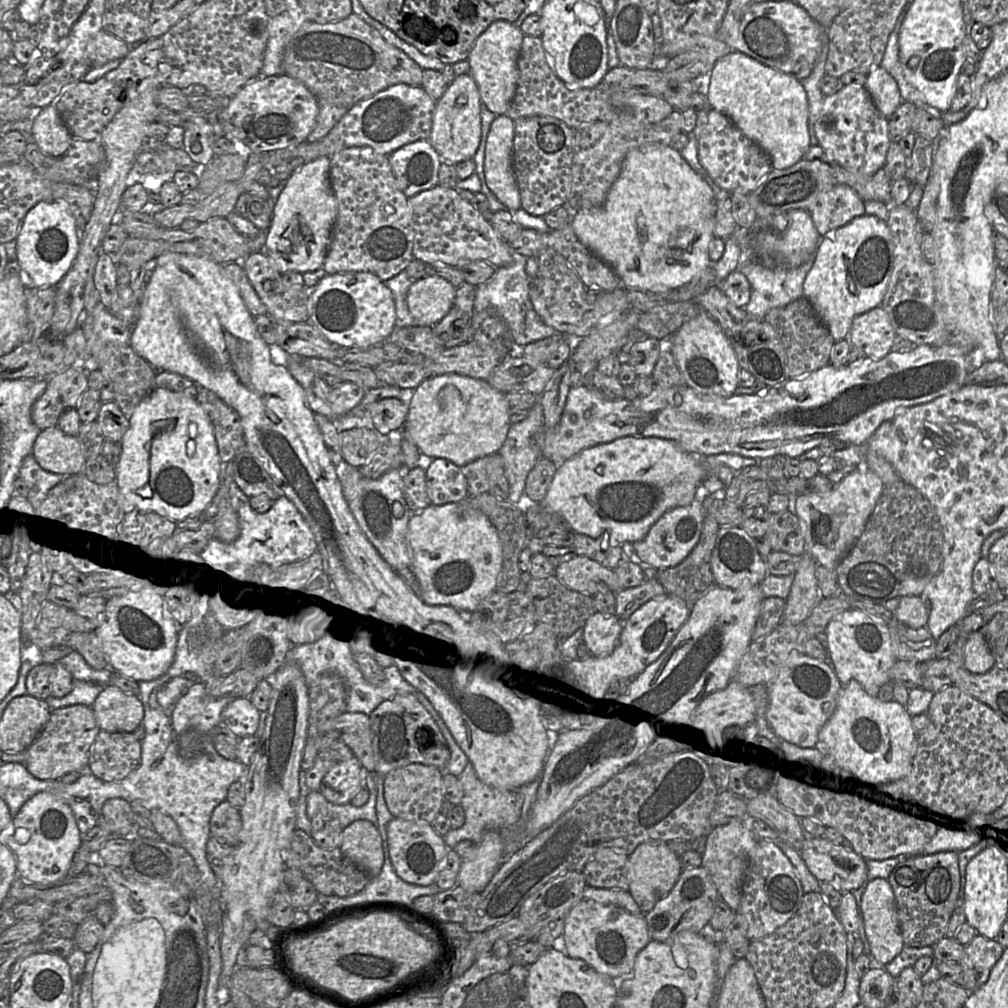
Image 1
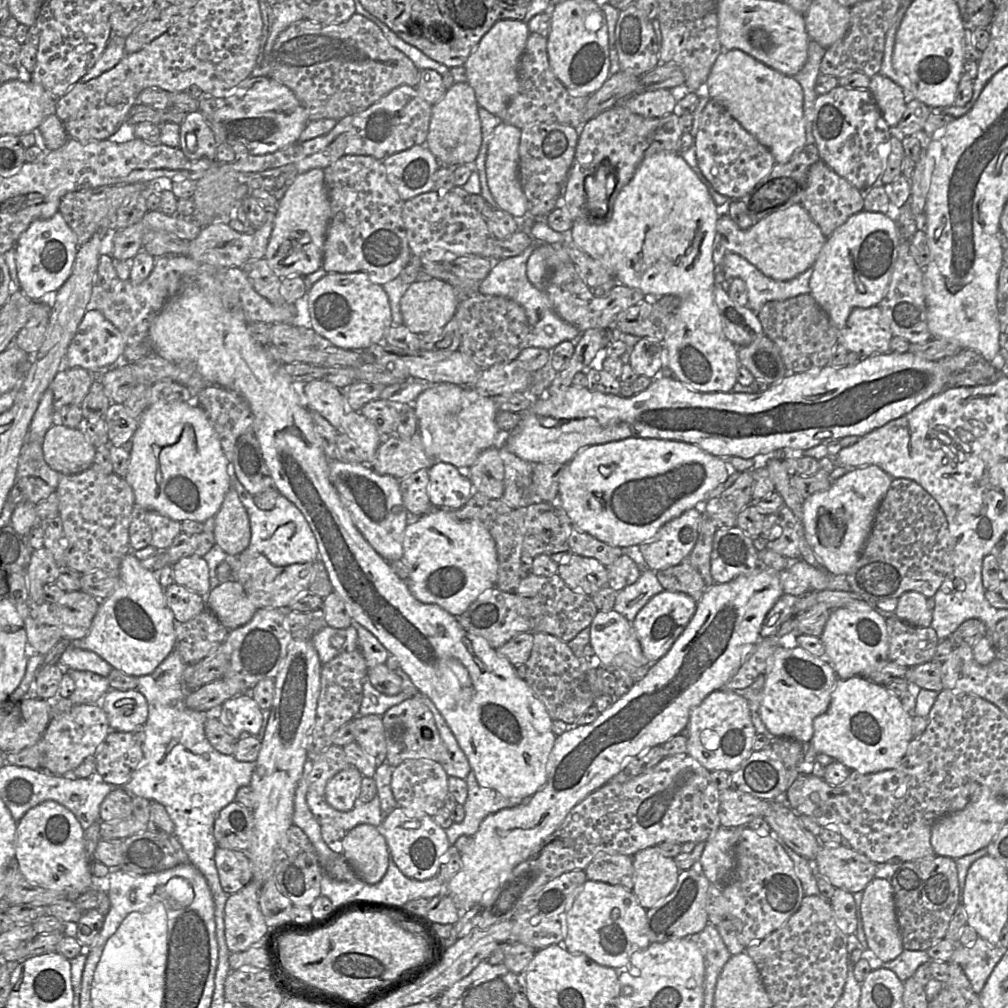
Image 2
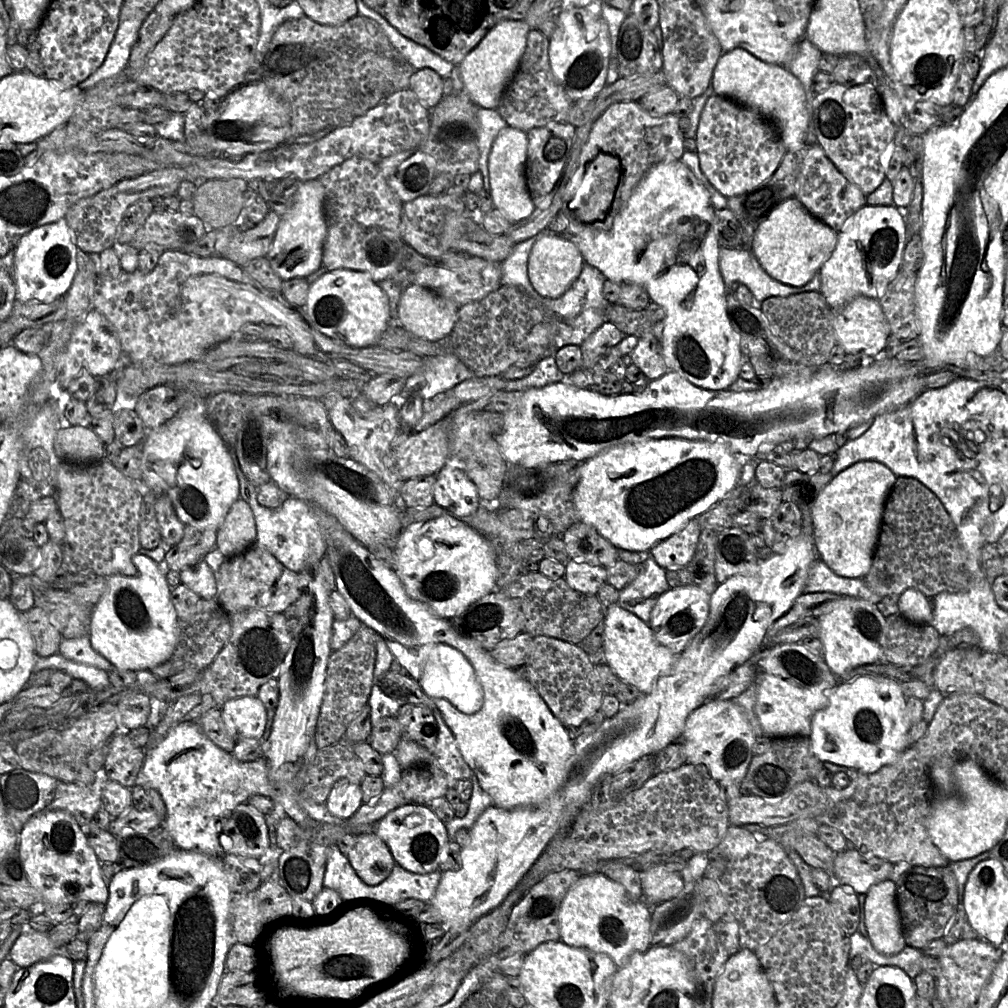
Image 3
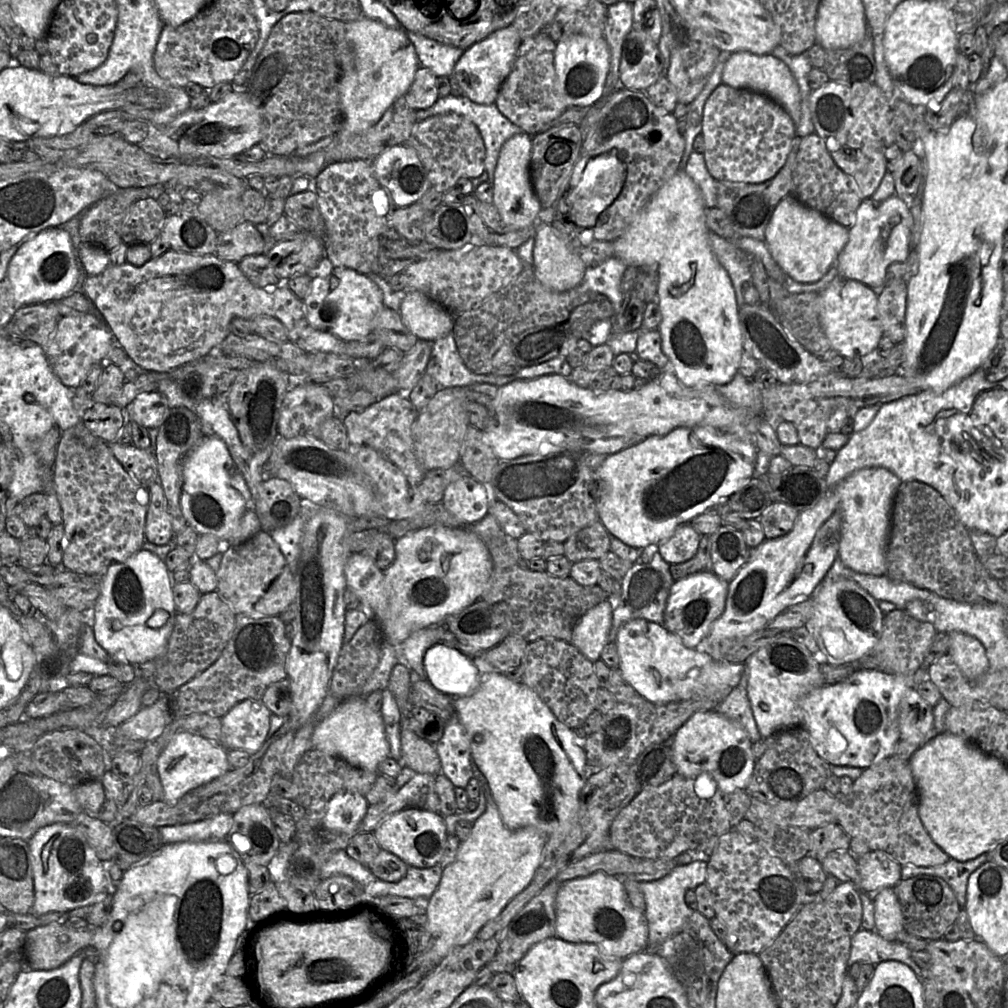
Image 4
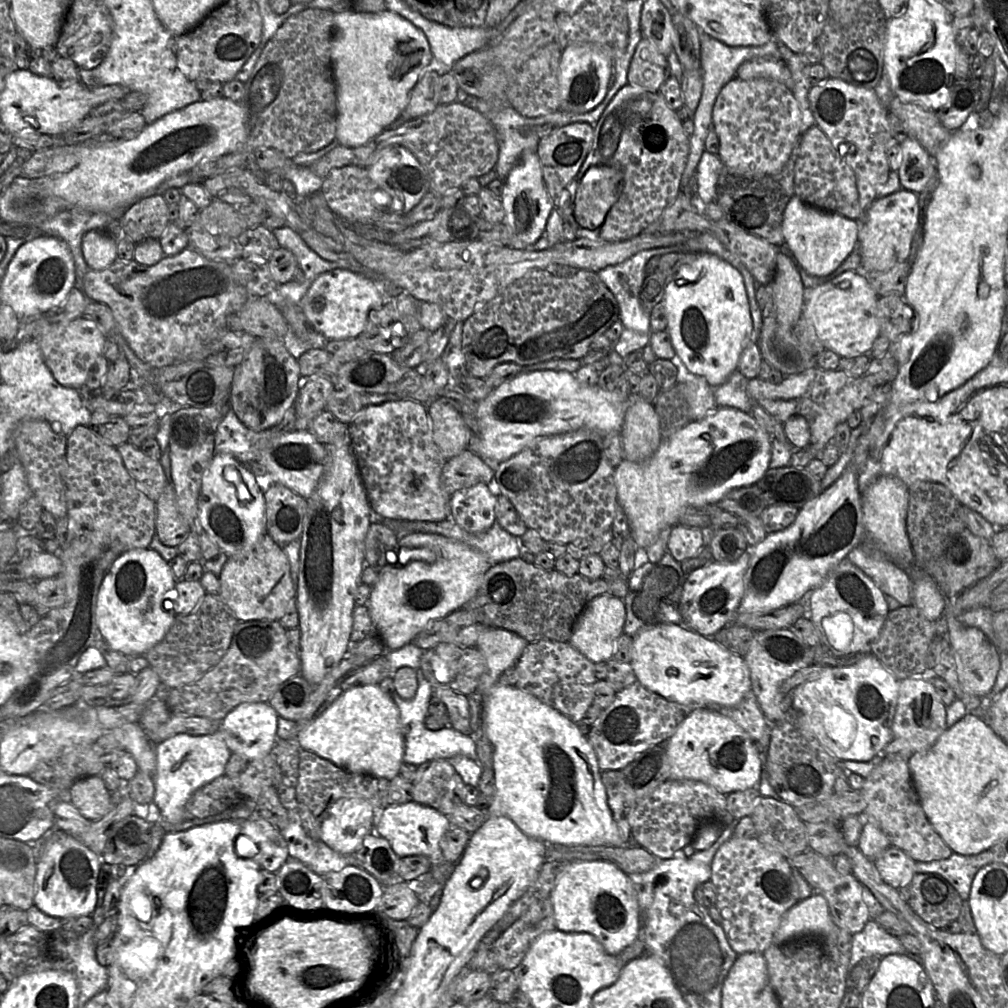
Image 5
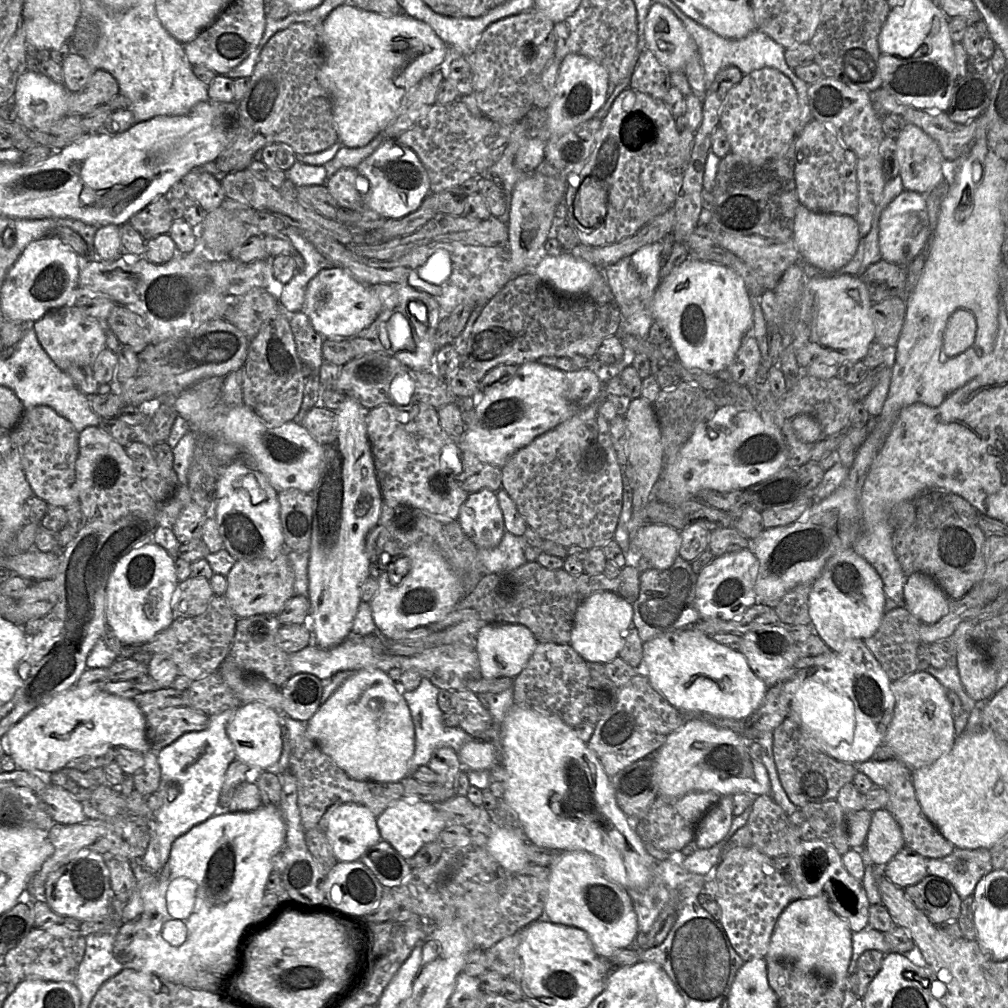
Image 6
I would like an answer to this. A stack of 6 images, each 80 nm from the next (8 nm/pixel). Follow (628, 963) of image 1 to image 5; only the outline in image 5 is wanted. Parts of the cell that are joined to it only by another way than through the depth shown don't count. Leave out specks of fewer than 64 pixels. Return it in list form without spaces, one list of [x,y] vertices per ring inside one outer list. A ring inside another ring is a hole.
[[[580,860],[564,864],[550,893],[555,929],[591,934],[611,956],[638,939],[642,927],[636,892],[628,875],[613,862]]]

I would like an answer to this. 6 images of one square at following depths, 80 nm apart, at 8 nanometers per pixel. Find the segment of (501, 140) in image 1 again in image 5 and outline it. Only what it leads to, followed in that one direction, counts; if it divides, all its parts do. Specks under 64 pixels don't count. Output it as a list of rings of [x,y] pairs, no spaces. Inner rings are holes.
[[[536,150],[523,152],[518,163],[504,180],[500,198],[505,212],[502,224],[510,233],[509,247],[532,249],[544,235],[550,215],[555,208],[543,180],[542,167]]]

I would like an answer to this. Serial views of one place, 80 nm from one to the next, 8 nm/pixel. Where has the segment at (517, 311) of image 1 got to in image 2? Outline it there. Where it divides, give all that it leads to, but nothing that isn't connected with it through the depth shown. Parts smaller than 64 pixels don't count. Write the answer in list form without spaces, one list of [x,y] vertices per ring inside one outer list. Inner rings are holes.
[[[534,241],[517,256],[495,261],[491,272],[480,282],[476,292],[482,295],[505,297],[520,304],[524,308],[528,319],[528,334],[523,340],[523,348],[536,347],[552,351],[563,341],[576,342],[581,332],[556,314],[544,290],[537,289],[527,277],[527,261],[538,243]]]

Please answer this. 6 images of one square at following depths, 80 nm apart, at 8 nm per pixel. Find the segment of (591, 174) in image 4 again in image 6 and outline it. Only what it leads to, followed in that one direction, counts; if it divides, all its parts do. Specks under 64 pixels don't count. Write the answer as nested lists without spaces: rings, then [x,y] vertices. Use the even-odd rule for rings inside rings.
[[[594,176],[585,177],[575,195],[575,216],[581,225],[593,227],[603,222],[607,210],[607,188]]]

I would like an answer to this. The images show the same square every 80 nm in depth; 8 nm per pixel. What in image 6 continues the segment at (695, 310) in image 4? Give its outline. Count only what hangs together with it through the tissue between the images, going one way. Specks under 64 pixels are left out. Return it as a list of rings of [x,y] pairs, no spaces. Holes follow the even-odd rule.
[[[699,259],[686,260],[670,276],[662,279],[650,300],[650,311],[653,320],[661,320],[668,326],[669,338],[681,363],[687,369],[699,369],[711,374],[721,373],[728,368],[747,333],[752,331],[750,294],[743,278],[726,266]]]

